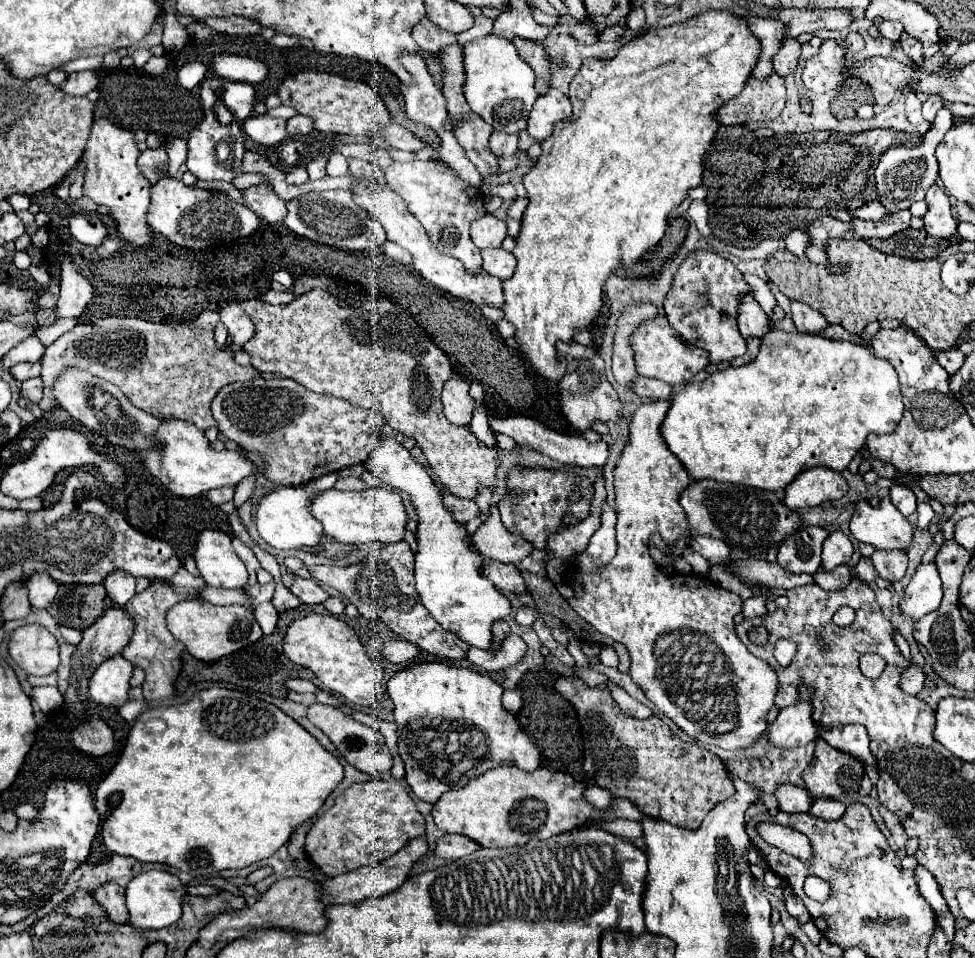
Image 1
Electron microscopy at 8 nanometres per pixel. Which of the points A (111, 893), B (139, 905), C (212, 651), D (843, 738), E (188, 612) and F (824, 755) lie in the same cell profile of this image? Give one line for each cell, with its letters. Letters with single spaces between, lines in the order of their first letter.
A
B
C E
D
F

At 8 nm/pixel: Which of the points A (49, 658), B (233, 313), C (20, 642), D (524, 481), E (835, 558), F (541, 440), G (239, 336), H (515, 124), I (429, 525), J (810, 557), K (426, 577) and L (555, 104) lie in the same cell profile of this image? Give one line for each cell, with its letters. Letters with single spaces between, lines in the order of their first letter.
A C
B G
D
E
F
H
I K
J
L

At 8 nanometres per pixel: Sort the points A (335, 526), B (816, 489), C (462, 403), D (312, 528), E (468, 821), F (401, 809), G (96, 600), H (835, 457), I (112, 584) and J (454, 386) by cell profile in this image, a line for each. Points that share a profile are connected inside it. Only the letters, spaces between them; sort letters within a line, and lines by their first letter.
A
B
C J
D
E
F
G
H
I

